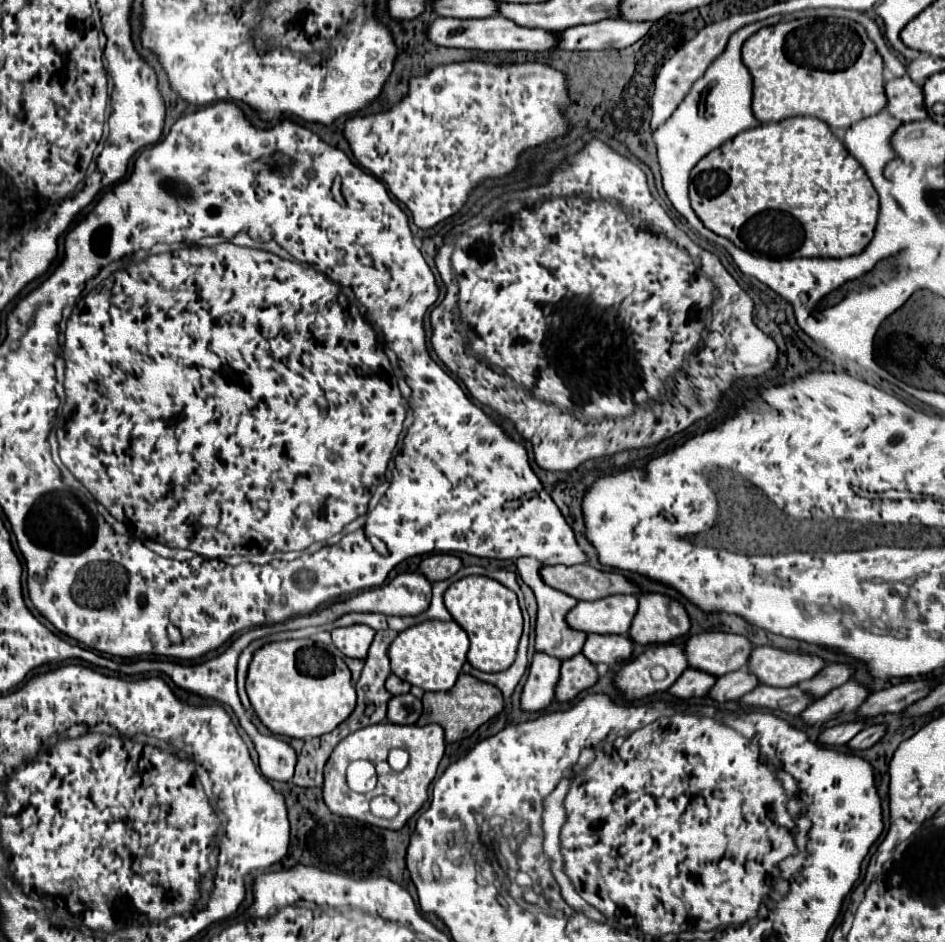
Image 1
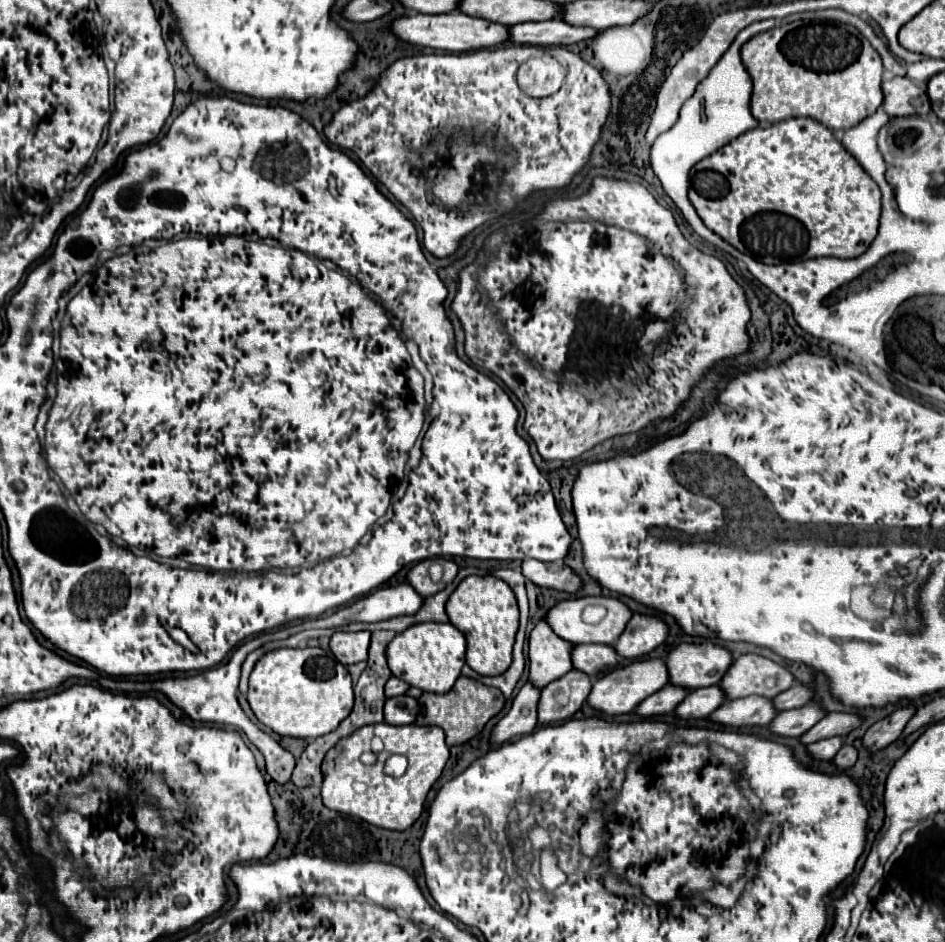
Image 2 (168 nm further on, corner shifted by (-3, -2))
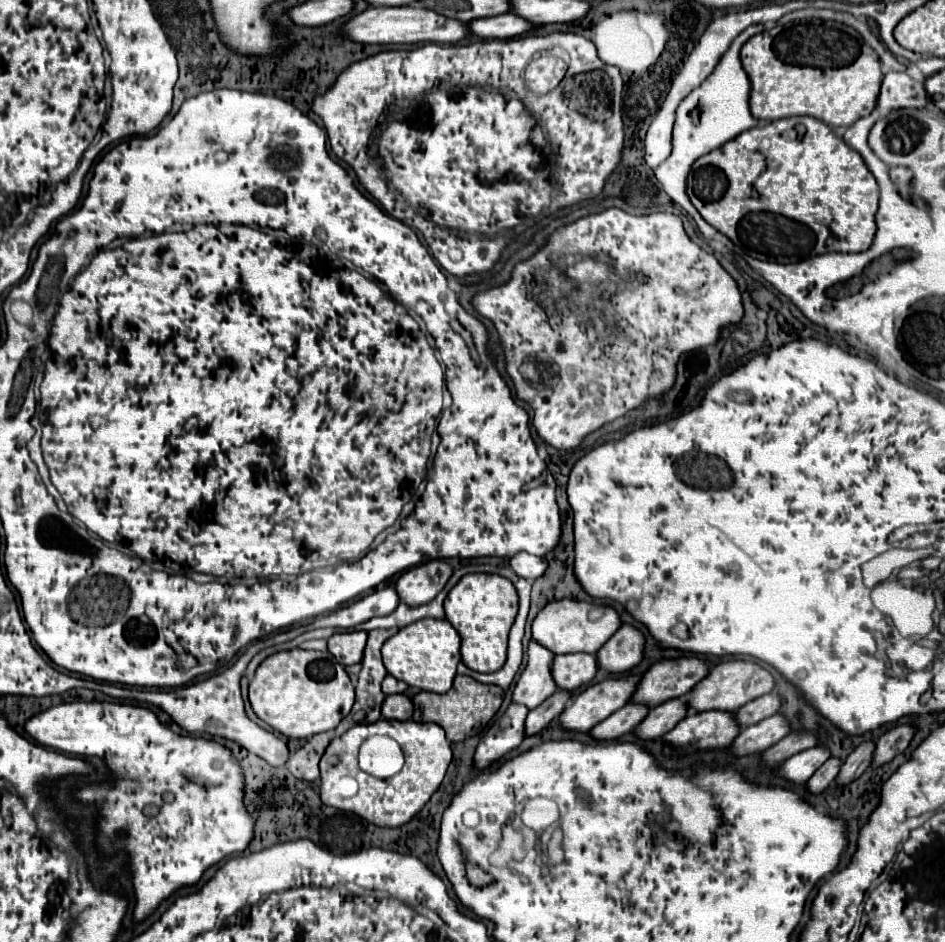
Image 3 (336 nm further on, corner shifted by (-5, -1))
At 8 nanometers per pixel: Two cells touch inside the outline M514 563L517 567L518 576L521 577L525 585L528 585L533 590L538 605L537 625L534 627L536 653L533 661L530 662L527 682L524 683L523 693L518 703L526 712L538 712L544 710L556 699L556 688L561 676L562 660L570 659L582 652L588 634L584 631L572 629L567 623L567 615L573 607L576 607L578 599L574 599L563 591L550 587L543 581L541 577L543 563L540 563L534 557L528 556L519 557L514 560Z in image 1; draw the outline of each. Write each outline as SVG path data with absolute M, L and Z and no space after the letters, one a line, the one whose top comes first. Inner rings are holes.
M519 557L517 560L514 560L514 563L517 567L516 570L518 576L521 577L525 585L528 585L530 589L533 590L537 601L537 625L534 627L534 632L536 634L536 651L543 651L546 654L562 660L570 659L582 652L588 634L584 631L572 629L566 619L569 611L571 611L573 607L576 607L578 599L574 599L573 597L570 597L570 595L566 595L563 591L559 591L558 589L547 585L541 577L541 569L544 565L543 563L540 563L540 561L537 561L534 557Z
M536 651L518 702L520 707L526 712L538 712L548 707L556 699L561 670L562 659Z

